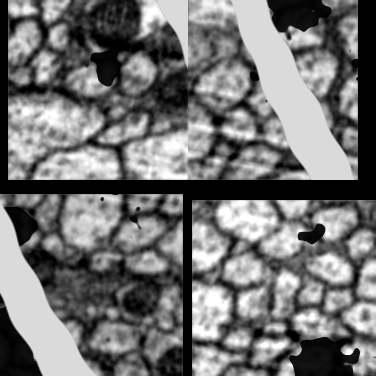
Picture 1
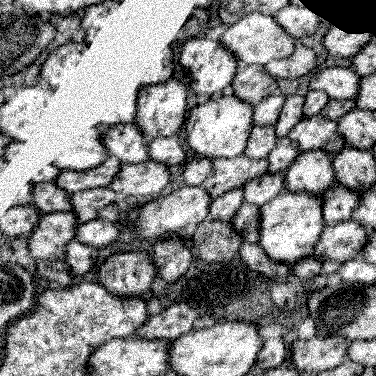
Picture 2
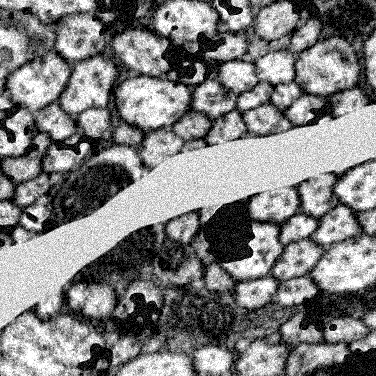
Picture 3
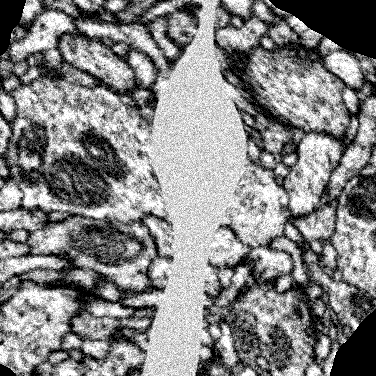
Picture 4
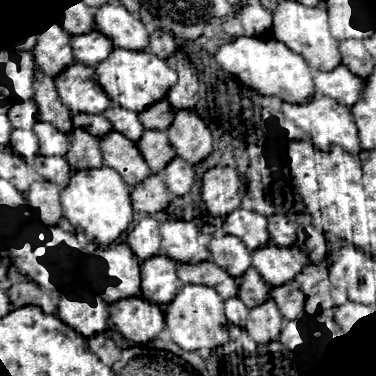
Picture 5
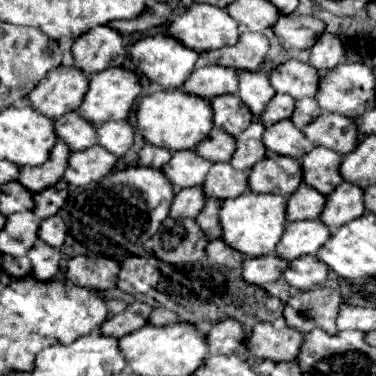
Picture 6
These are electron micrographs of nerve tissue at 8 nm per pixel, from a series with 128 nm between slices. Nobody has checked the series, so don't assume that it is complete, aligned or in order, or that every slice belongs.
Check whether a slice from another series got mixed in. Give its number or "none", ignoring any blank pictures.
4

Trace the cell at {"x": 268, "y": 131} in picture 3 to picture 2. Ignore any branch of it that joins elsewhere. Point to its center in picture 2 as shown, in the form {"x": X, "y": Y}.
{"x": 314, "y": 132}

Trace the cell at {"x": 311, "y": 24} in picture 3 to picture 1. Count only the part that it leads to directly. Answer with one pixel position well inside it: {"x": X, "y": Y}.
{"x": 361, "y": 244}

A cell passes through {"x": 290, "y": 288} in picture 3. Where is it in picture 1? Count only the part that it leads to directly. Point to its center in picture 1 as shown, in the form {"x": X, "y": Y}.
{"x": 147, "y": 263}

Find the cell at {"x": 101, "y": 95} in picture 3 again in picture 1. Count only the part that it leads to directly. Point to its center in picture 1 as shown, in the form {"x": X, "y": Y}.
{"x": 313, "y": 75}

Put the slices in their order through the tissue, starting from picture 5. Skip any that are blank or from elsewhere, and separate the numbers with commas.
5, 2, 1, 6, 3

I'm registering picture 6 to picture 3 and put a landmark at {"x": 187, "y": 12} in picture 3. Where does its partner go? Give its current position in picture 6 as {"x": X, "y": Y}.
{"x": 190, "y": 20}

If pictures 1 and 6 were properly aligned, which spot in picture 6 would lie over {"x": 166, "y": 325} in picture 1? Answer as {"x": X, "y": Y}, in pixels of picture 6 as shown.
{"x": 344, "y": 327}

